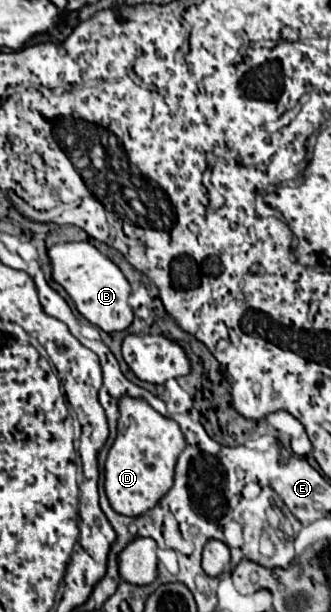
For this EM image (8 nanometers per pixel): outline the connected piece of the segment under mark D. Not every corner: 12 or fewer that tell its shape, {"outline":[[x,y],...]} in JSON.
{"outline":[[119,399],[105,461],[111,507],[143,515],[171,489],[179,425]]}

